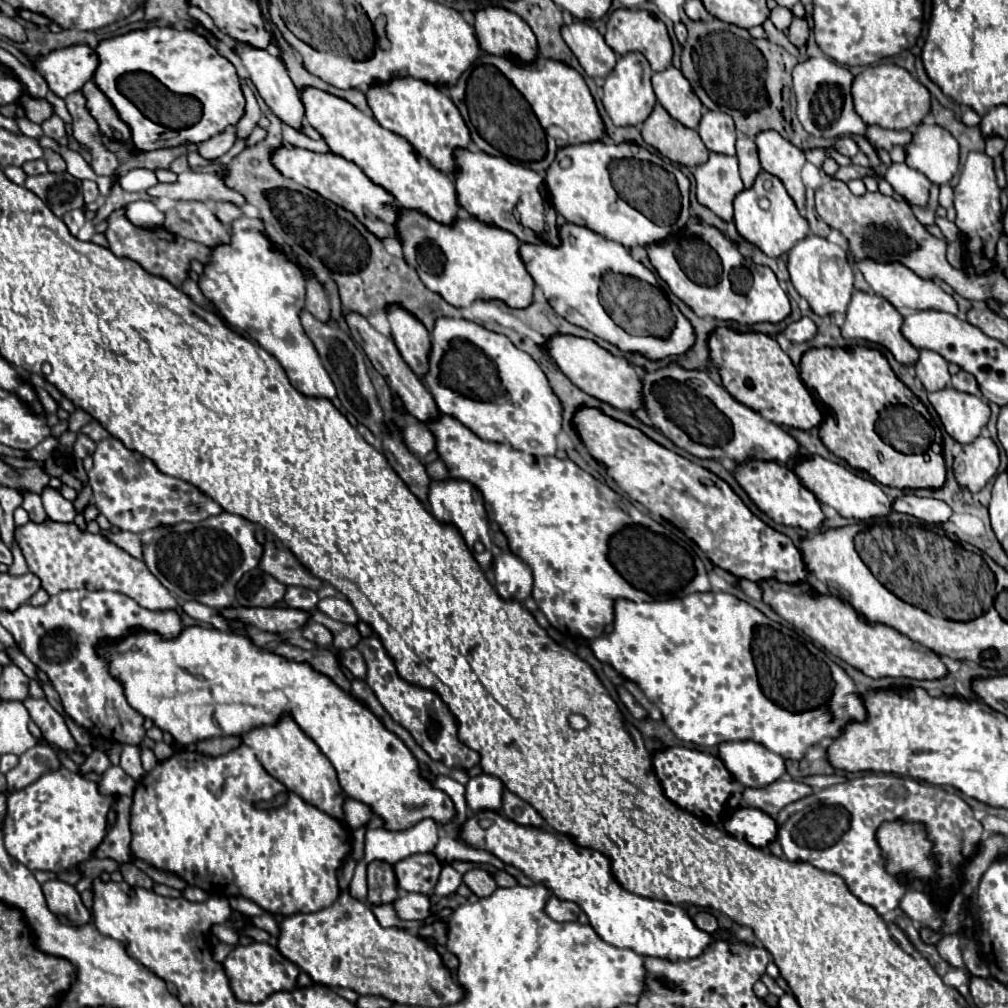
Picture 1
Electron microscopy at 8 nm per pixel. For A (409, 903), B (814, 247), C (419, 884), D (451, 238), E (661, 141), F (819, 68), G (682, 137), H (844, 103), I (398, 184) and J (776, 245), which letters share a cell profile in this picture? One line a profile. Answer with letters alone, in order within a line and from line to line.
A
B
C
D
E G
F H
I
J

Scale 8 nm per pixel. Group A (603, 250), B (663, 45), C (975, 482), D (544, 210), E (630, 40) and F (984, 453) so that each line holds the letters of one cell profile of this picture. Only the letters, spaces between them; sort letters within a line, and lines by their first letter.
A
B E
C F
D

